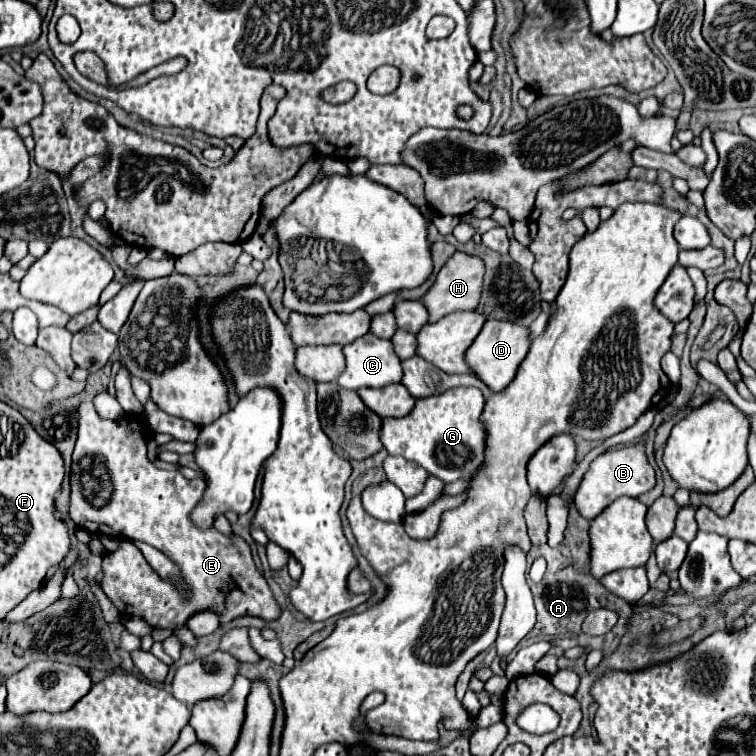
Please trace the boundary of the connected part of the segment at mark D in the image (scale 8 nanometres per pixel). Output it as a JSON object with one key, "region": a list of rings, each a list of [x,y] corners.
{"region":[[[485,321],[481,333],[475,337],[475,341],[471,343],[471,347],[467,349],[467,365],[471,369],[471,373],[481,379],[491,393],[503,391],[515,377],[519,363],[525,359],[527,351],[529,351],[529,329],[515,325],[515,323],[503,323],[503,321]]]}

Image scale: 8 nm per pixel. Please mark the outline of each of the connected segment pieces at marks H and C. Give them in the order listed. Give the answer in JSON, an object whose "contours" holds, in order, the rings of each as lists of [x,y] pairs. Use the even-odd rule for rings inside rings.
{"contours":[[[[455,253],[437,273],[435,283],[431,285],[431,289],[423,295],[421,303],[427,307],[429,311],[429,323],[437,323],[441,317],[453,313],[453,311],[469,311],[475,309],[481,297],[481,283],[483,283],[483,261],[479,257],[471,257],[465,253]]],[[[367,333],[361,339],[345,345],[343,355],[345,355],[345,371],[339,375],[337,383],[345,389],[355,389],[357,391],[361,387],[383,387],[383,385],[389,385],[389,383],[399,383],[401,377],[403,377],[401,361],[393,353],[391,341],[379,339],[371,333]]]]}

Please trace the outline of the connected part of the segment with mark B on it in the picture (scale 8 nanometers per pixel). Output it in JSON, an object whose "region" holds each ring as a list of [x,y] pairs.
{"region":[[[637,443],[631,447],[621,447],[621,449],[601,453],[597,459],[593,459],[587,473],[583,475],[583,481],[575,493],[573,503],[579,511],[579,515],[583,515],[585,519],[591,521],[605,507],[609,507],[615,499],[619,499],[619,497],[633,497],[635,499],[635,497],[651,491],[653,487],[655,487],[655,471],[645,459],[643,445]]]}

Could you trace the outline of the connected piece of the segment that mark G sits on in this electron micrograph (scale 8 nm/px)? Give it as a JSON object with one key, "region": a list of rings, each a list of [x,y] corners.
{"region":[[[453,387],[445,393],[417,399],[409,415],[401,419],[383,419],[381,443],[389,455],[401,455],[409,461],[415,461],[427,469],[427,473],[449,483],[449,479],[469,475],[483,461],[485,431],[479,421],[483,403],[483,393],[477,387]]]}

